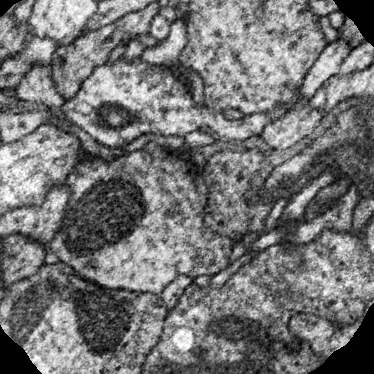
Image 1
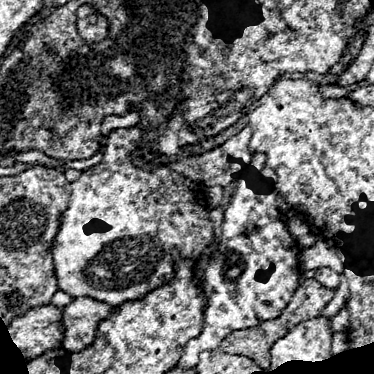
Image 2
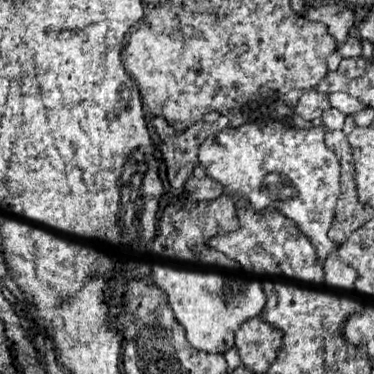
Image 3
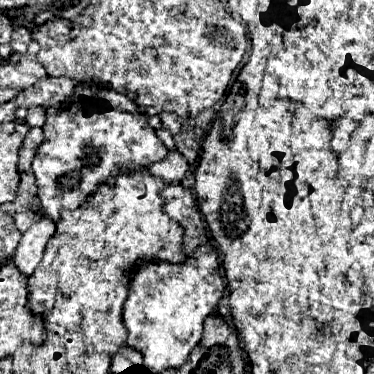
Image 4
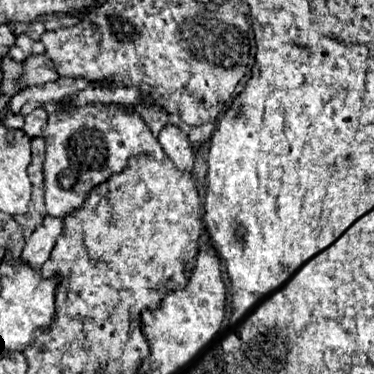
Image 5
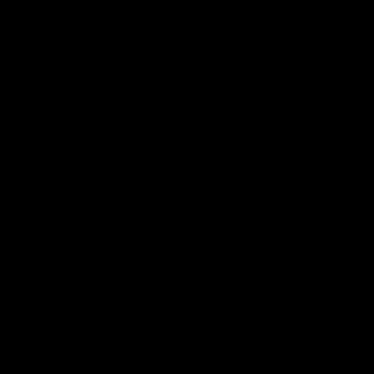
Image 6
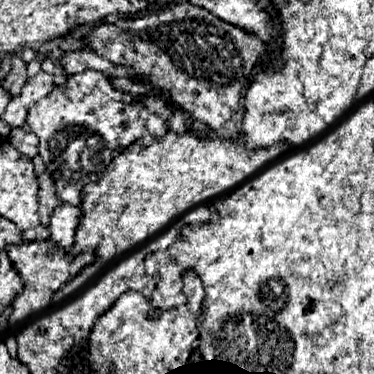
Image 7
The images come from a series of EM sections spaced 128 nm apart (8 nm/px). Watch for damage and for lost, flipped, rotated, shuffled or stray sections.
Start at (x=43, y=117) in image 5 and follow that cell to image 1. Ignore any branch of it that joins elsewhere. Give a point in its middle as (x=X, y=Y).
(x=159, y=31)

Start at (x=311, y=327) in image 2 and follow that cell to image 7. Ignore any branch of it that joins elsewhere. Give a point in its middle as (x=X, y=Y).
(x=4, y=180)

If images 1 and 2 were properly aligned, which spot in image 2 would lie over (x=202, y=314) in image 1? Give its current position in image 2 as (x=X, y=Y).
(x=73, y=128)

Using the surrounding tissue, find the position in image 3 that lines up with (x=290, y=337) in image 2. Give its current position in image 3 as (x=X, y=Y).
(x=362, y=170)

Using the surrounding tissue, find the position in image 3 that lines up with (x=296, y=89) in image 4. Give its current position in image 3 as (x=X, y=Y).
(x=72, y=103)

